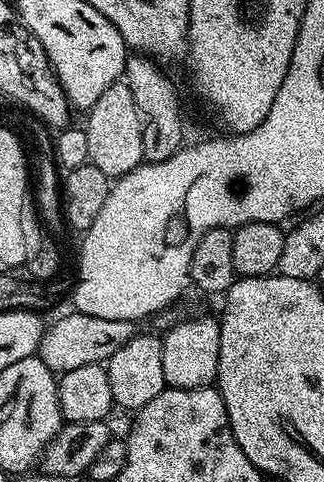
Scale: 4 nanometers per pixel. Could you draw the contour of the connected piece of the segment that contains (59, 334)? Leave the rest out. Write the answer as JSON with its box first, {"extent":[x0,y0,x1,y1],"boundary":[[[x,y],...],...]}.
{"extent":[38,312,137,375],"boundary":[[[69,312],[65,318],[49,325],[40,341],[38,356],[57,375],[70,372],[74,368],[82,368],[82,364],[104,364],[126,340],[136,337],[137,323],[126,320],[102,320],[102,316],[86,316]]]}

